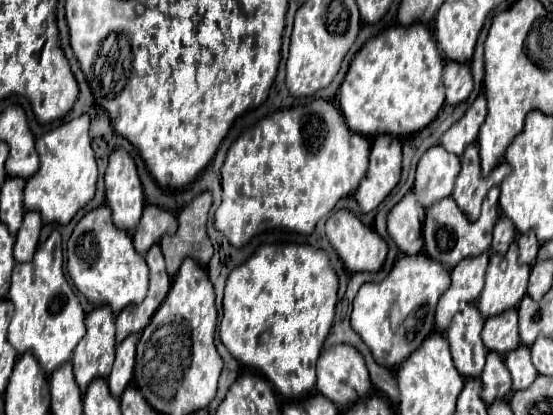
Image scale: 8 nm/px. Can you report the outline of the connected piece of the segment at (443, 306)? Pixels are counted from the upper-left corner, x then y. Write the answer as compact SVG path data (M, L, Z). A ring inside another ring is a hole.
M482 253L480 257L468 257L460 261L450 273L452 283L450 289L440 297L436 309L436 325L438 329L446 329L454 313L464 309L468 303L474 303L484 287L484 275L490 261L490 253Z

